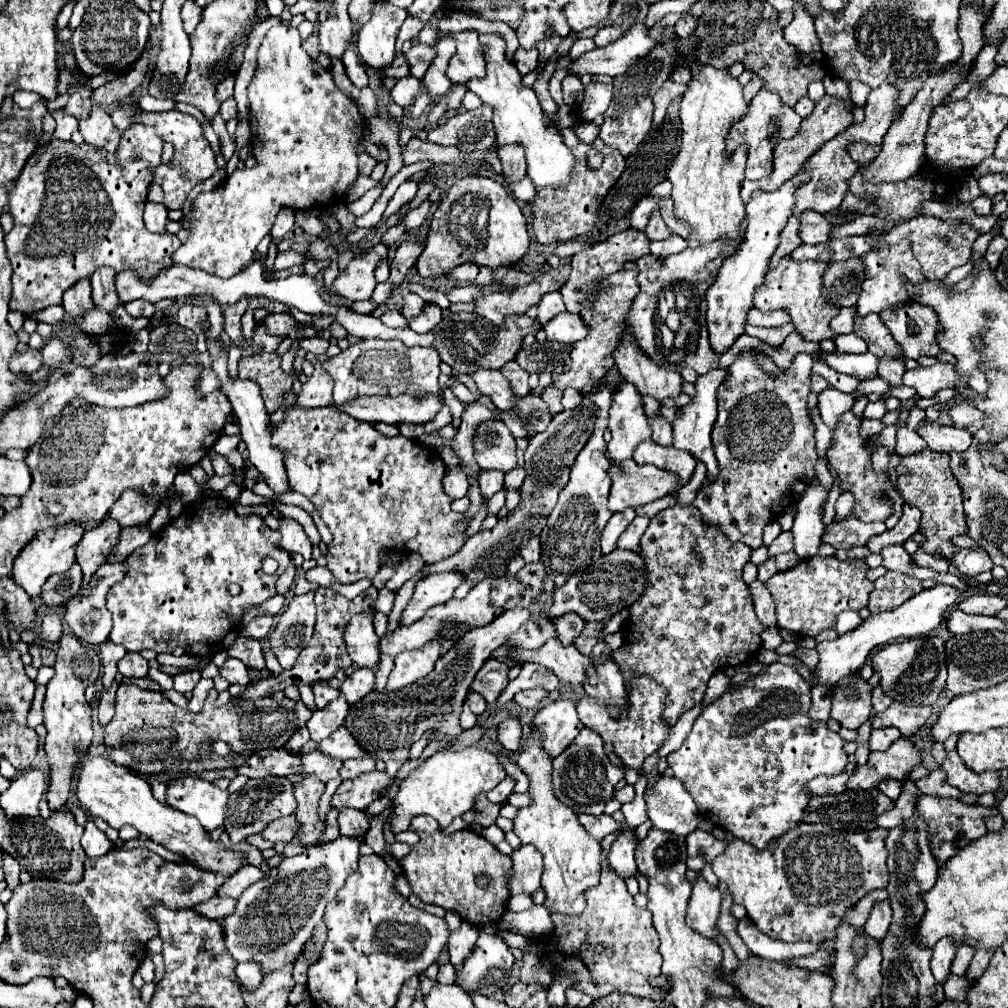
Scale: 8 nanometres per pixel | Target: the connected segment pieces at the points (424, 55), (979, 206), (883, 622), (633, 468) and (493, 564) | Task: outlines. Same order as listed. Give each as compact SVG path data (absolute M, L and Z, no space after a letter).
M415 44L415 46L405 54L405 58L407 58L409 66L411 66L411 74L421 80L421 76L427 72L427 68L429 68L429 64L431 64L431 60L433 60L435 54L437 54L437 52L435 52L435 46Z
M981 196L981 198L973 200L973 202L971 202L971 206L973 206L973 210L975 210L977 214L989 214L989 212L991 212L991 208L993 208L993 198Z
M943 584L933 586L929 590L919 592L917 596L909 598L905 604L901 604L893 612L881 612L881 614L869 616L869 620L865 620L853 632L843 634L833 642L817 644L819 646L819 664L811 672L815 682L825 684L825 686L833 686L839 678L843 678L847 674L853 674L853 672L859 672L859 668L863 666L865 658L869 656L869 652L873 648L895 642L897 638L915 638L915 636L931 634L931 630L935 630L943 622L945 612L953 604L959 602L959 596L961 596L961 592L955 586L943 586Z
M625 460L621 468L617 468L617 464L611 464L609 476L613 482L609 508L613 512L659 500L677 486L677 476L673 476L671 472L665 472L651 464L639 466L633 460Z
M587 396L583 398L581 406L559 412L551 420L551 424L547 426L545 432L541 432L529 440L529 448L525 452L527 478L523 480L523 486L521 486L519 506L515 510L511 510L505 518L501 518L493 530L483 530L483 532L477 532L475 536L471 536L457 554L449 556L441 562L435 562L435 564L425 564L423 576L461 568L461 572L465 572L465 582L469 582L471 588L477 582L481 582L483 578L501 576L501 572L505 572L505 564L509 560L513 560L513 556L519 556L519 552L527 546L529 538L541 534L541 528L545 526L549 512L557 504L559 492L569 482L569 470L571 470L577 454L583 450L589 436L593 434L593 424L595 424L595 406Z

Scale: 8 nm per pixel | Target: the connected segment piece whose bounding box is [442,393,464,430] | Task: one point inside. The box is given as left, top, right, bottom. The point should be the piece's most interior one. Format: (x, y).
(456, 408)

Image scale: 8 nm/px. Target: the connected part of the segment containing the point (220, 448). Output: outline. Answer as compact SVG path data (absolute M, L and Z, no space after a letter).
M223 434L221 438L217 440L217 444L215 444L215 452L217 452L217 454L223 454L223 456L227 456L229 460L233 460L237 470L241 470L241 468L245 466L245 464L243 464L243 458L241 458L241 454L235 450L240 441L240 434L231 436Z

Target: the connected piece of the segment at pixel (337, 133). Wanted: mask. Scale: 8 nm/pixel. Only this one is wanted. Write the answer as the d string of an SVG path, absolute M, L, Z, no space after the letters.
M277 24L267 32L259 48L257 72L249 84L249 102L253 102L249 144L257 164L247 170L235 170L219 188L201 192L195 198L189 216L181 218L183 228L189 230L189 238L173 254L175 264L199 268L219 278L235 276L252 262L257 248L255 240L269 234L281 208L309 210L329 206L329 202L339 202L359 176L357 146L363 138L366 119L359 114L357 104L335 86L333 74L327 68L321 68L303 50L297 28Z

